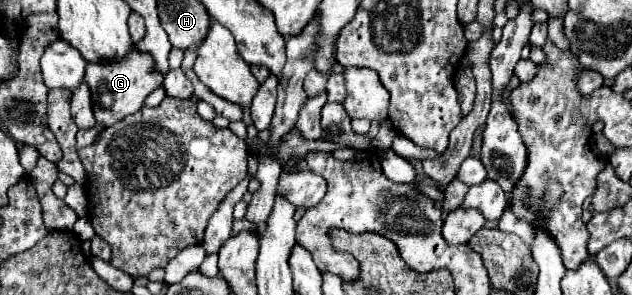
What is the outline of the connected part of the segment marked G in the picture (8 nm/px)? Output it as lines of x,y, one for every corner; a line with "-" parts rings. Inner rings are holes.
135,48
127,58
119,62
87,64
85,82
91,90
91,106
93,106
97,124
103,128
109,128
115,122
123,120
125,116
135,114
143,106
145,98
163,84
163,78
159,72
155,72
153,58
149,58
149,54
139,54

